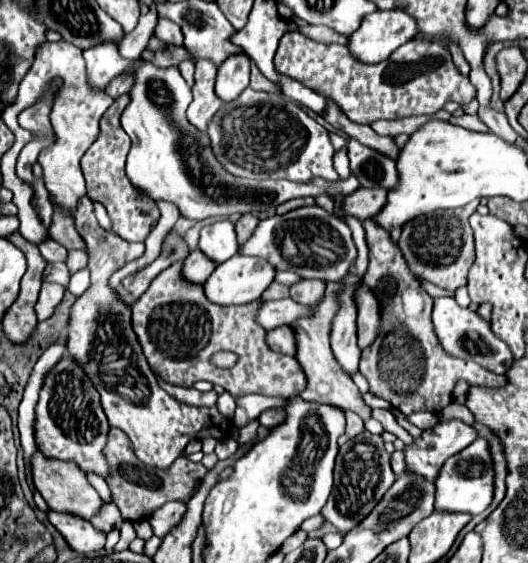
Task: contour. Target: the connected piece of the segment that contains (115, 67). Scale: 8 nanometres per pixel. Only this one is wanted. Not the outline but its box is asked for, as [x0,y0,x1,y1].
[83,43,129,91]

